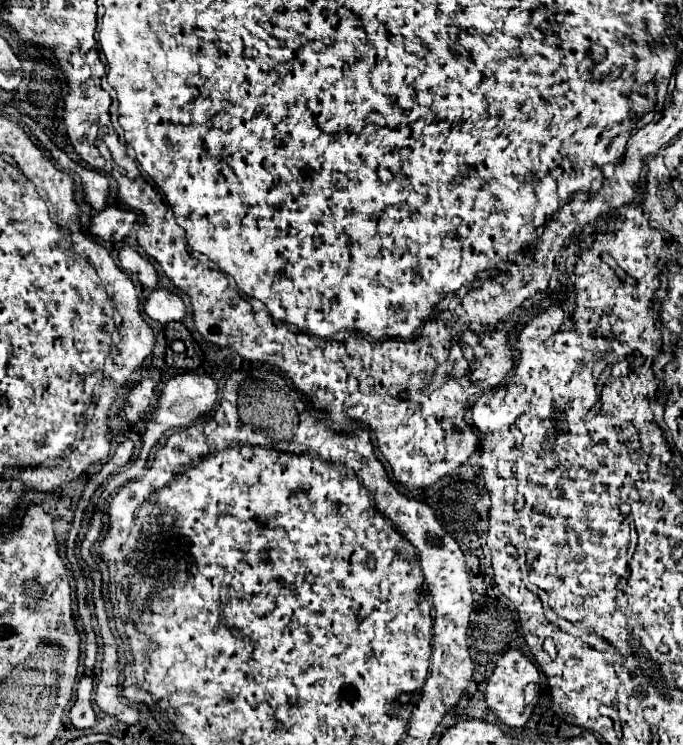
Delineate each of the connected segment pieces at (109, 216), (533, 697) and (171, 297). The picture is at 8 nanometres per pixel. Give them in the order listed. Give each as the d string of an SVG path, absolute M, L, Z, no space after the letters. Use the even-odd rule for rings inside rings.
M110 206L94 216L90 232L106 242L122 242L136 222L138 222L136 212Z
M512 648L500 656L500 660L488 680L486 704L496 712L500 722L518 728L528 722L532 710L536 708L536 704L540 700L540 692L542 692L540 672L538 672L536 664L520 648Z
M154 290L154 292L150 292L150 296L144 302L144 312L156 322L168 324L168 322L184 320L186 306L176 292Z

